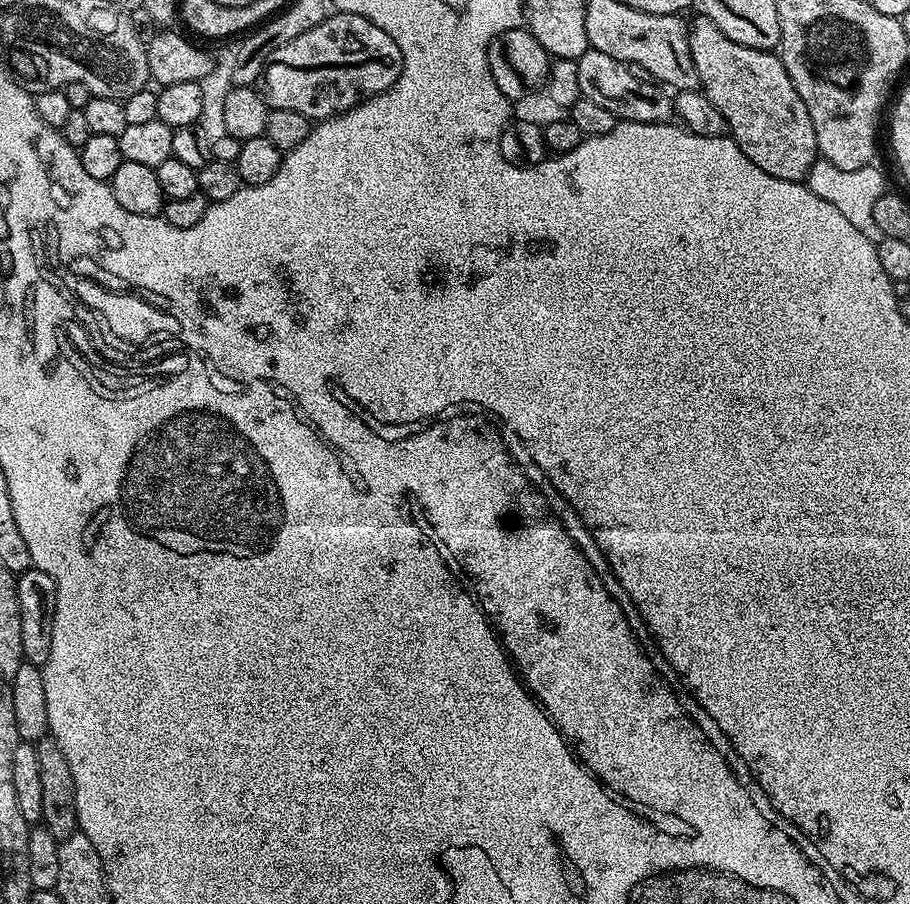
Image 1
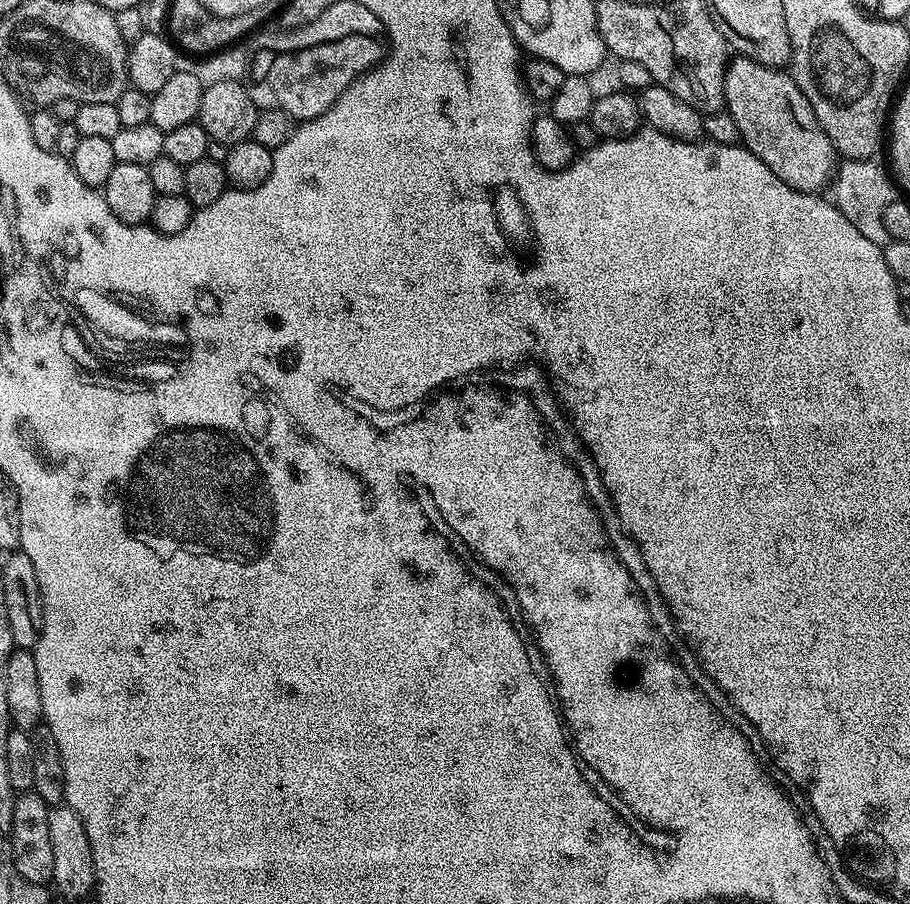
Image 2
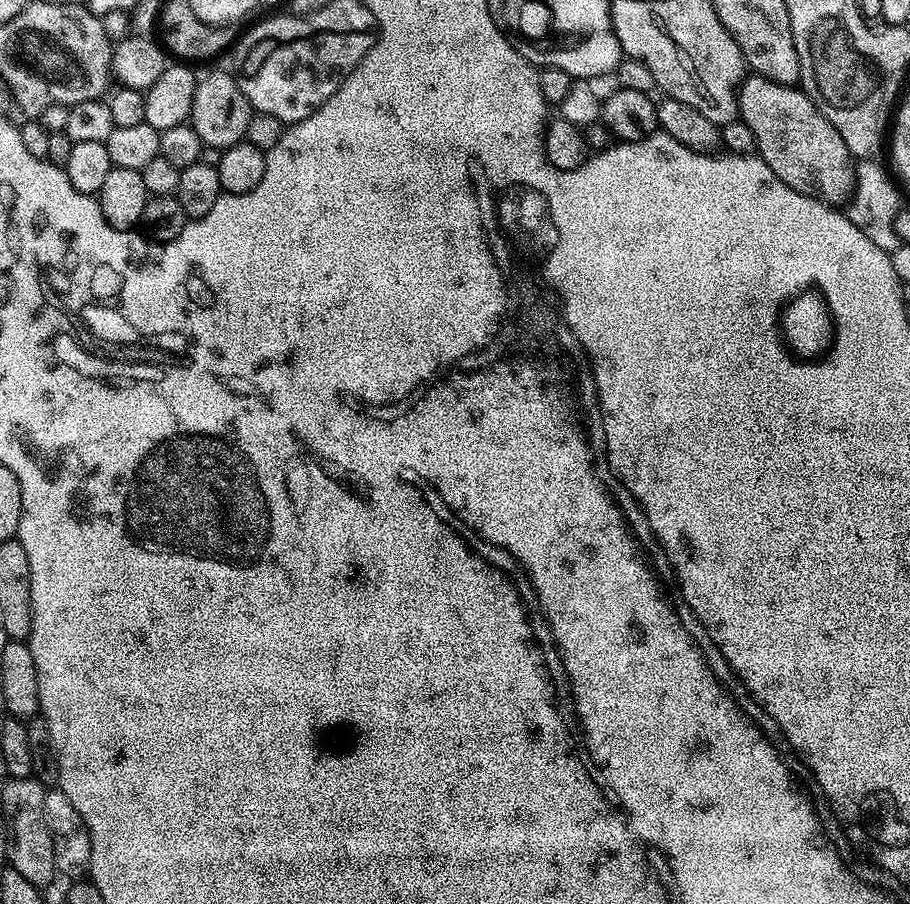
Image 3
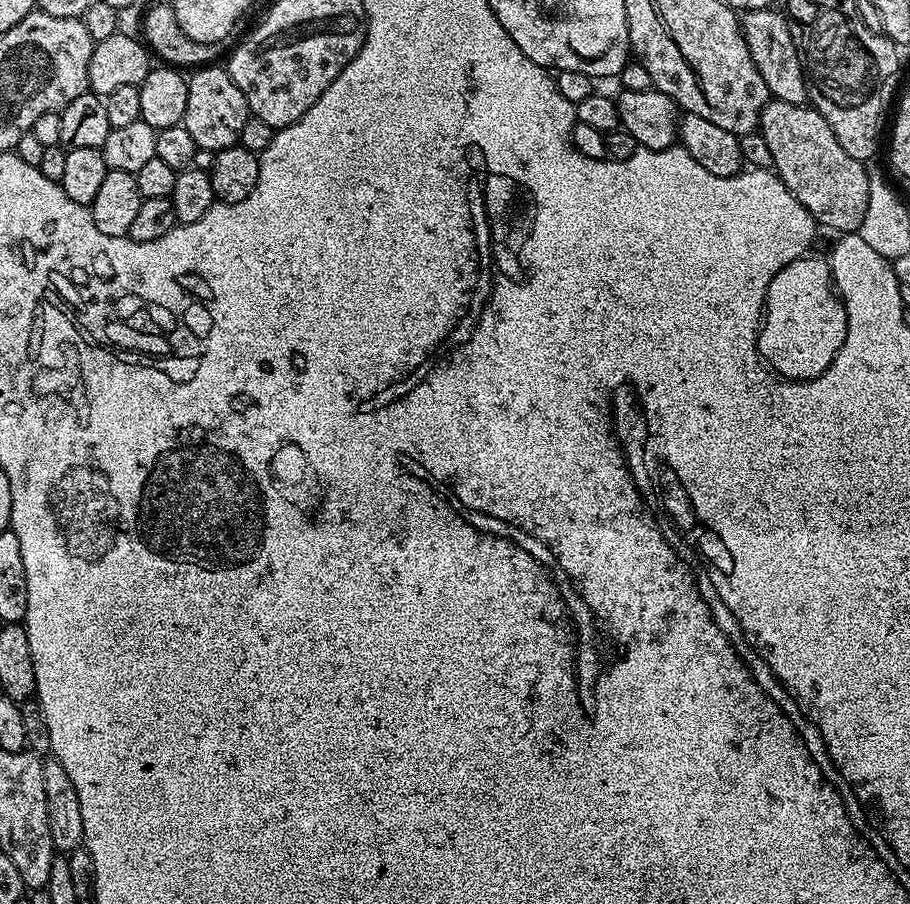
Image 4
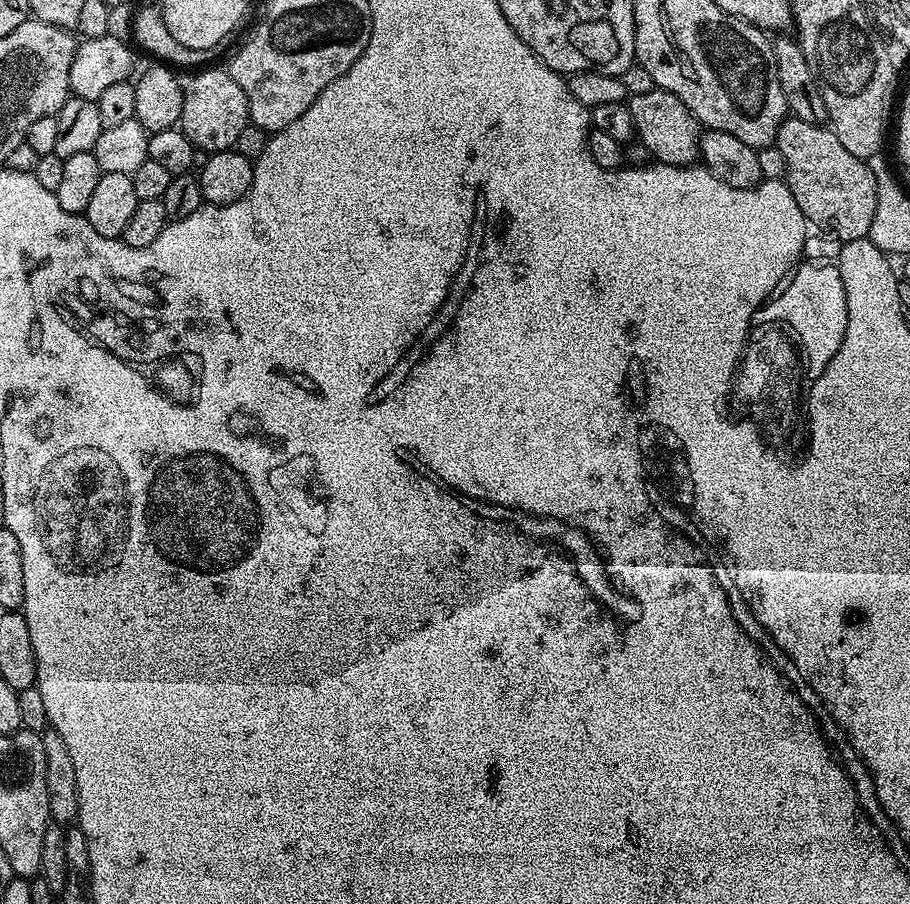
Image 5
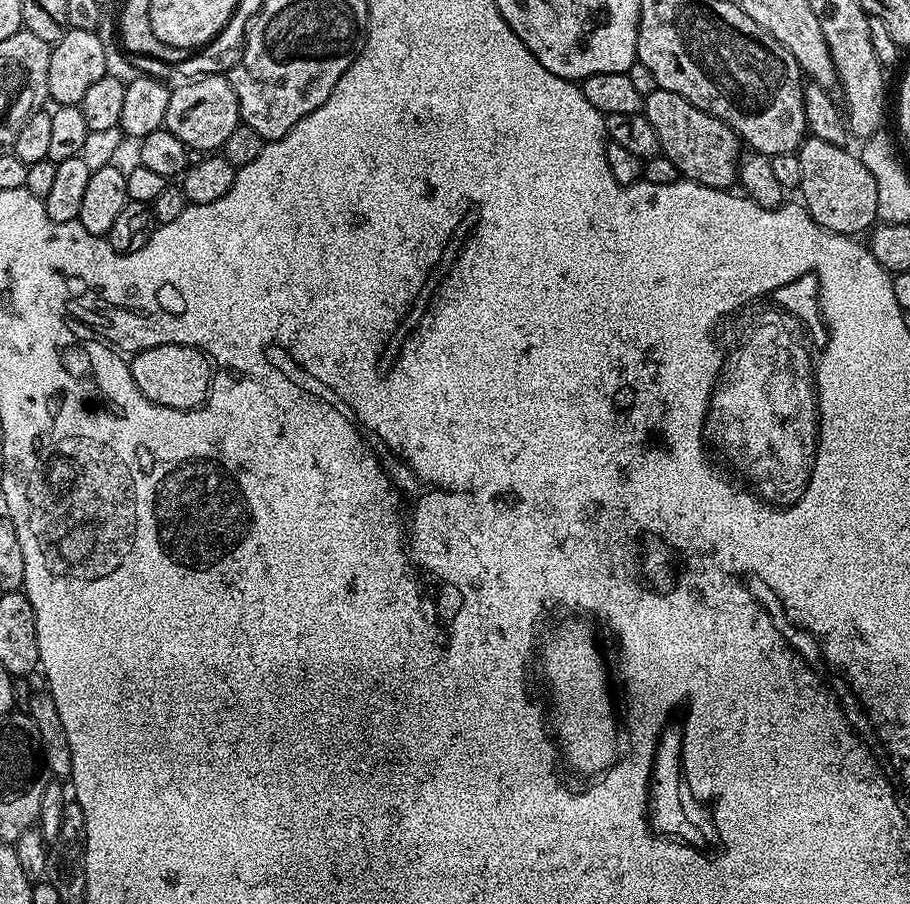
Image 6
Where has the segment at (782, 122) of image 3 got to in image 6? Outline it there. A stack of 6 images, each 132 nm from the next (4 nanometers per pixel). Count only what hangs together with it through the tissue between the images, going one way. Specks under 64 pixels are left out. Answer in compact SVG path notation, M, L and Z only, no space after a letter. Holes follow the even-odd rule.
M809 135L796 152L798 166L802 169L802 182L798 189L803 207L814 218L816 225L826 232L838 236L855 237L856 232L867 233L878 220L878 182L874 182L874 174L866 170L866 166L860 160L855 151L839 148L822 138L814 138Z

